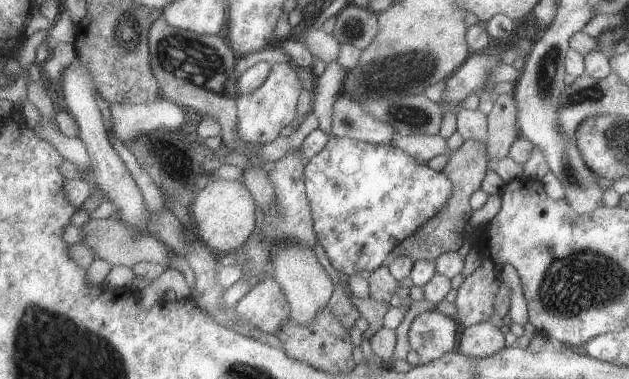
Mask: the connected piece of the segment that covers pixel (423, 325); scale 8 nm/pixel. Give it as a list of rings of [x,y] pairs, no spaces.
[[[437,311],[417,315],[408,330],[408,344],[424,361],[438,359],[451,351],[457,338],[457,322]]]

